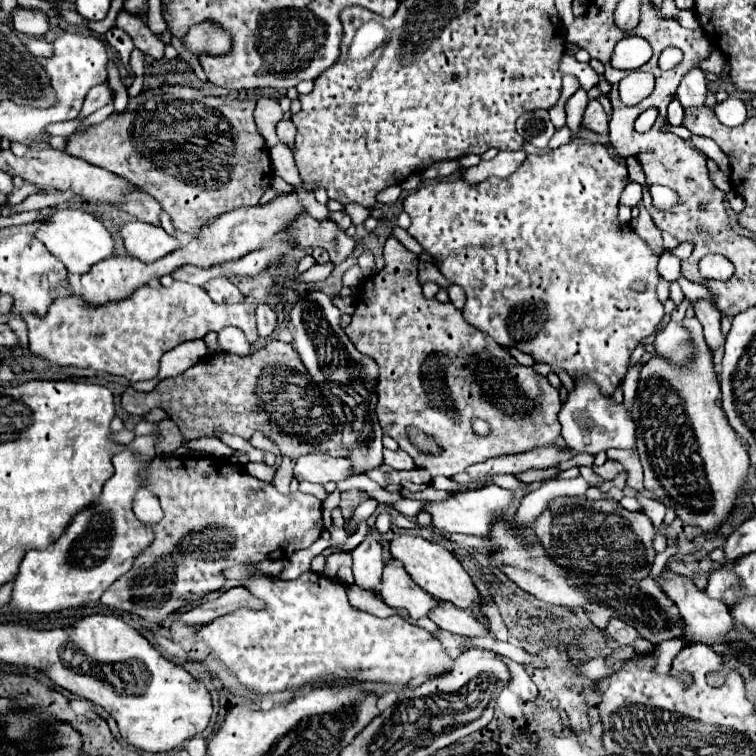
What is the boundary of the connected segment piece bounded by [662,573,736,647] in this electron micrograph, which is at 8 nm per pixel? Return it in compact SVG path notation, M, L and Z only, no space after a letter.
M666 575L664 583L662 583L662 591L678 605L682 621L684 621L684 637L688 641L698 641L698 643L706 643L706 645L714 645L716 641L724 641L726 633L730 633L732 629L736 629L736 623L728 611L728 607L722 601L712 601L706 597L704 591L696 589L688 577L682 575Z

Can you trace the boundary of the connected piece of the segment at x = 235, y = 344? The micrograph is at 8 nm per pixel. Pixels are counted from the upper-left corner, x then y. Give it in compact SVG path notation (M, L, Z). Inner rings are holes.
M228 327L228 329L218 331L218 347L222 351L230 351L236 355L248 355L250 353L248 339L236 327Z

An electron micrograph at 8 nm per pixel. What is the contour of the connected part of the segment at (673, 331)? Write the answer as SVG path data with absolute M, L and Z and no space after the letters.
M670 321L666 325L666 329L656 337L654 345L656 345L656 351L658 353L662 351L664 357L672 359L674 363L678 363L678 361L684 363L684 359L688 359L688 353L690 353L690 345L686 339L688 339L688 335L686 335L682 323Z

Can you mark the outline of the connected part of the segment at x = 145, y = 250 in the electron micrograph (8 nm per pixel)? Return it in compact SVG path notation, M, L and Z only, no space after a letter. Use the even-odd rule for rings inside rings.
M142 221L124 223L120 227L120 235L126 251L142 263L154 263L180 247L180 241L170 237L162 227Z

